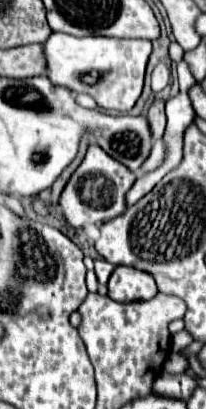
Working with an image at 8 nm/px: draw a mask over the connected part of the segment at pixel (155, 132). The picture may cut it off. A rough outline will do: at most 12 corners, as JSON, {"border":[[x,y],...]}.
{"border":[[154,101],[148,111],[152,139],[162,139],[166,117],[164,101]]}

